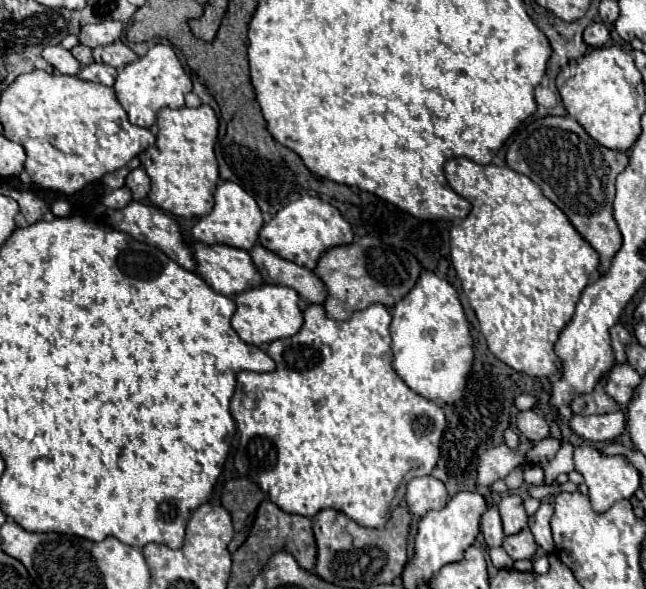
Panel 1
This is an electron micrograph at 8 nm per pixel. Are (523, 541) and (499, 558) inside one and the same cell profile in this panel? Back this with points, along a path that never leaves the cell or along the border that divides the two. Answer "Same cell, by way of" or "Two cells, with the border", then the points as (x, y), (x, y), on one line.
Two cells, with the border (501, 547), (508, 553), (508, 556), (510, 556), (510, 558), (512, 558), (512, 560), (514, 561)

